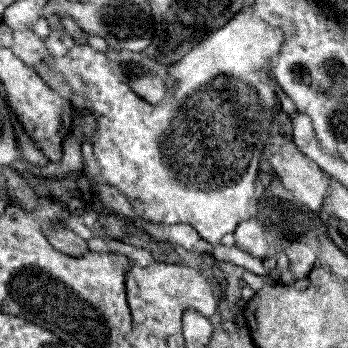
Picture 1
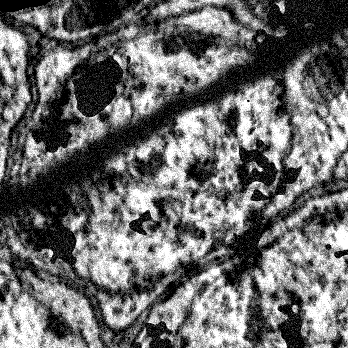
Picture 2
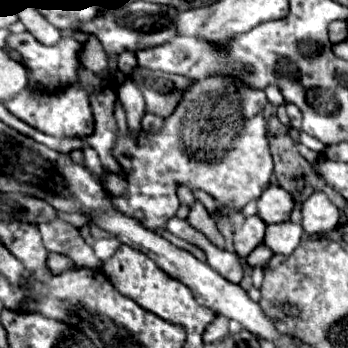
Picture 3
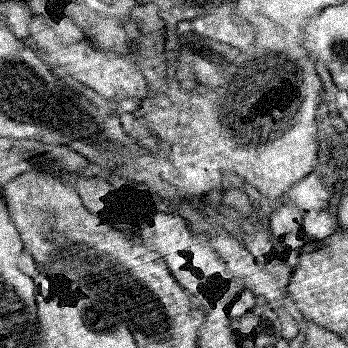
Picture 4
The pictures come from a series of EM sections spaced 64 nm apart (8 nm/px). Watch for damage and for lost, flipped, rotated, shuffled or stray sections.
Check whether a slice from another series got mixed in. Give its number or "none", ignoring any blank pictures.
2

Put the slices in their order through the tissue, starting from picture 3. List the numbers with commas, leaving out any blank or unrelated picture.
3, 4, 1

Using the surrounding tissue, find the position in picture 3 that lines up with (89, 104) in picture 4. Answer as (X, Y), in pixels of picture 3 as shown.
(40, 147)

